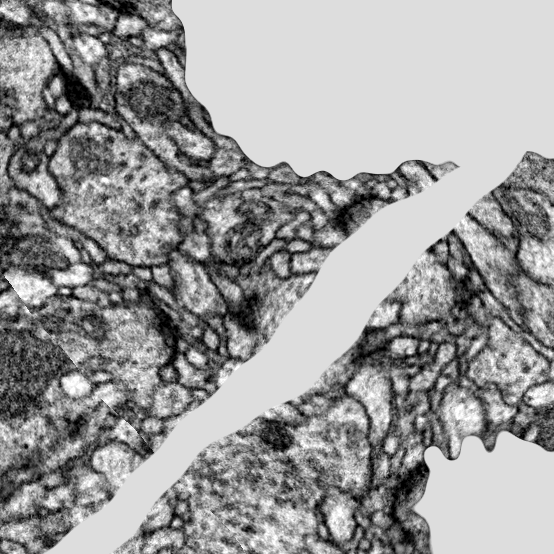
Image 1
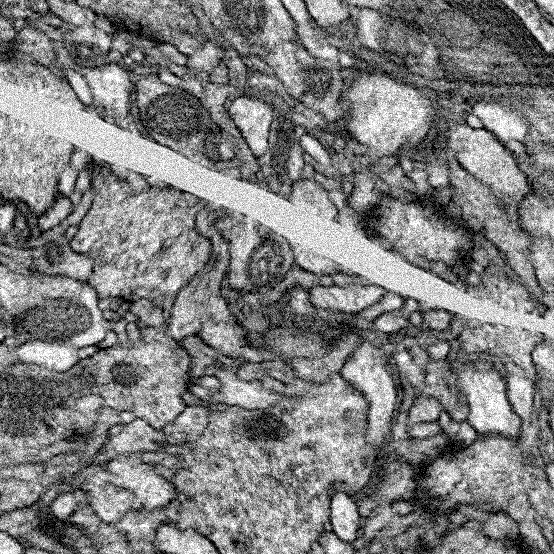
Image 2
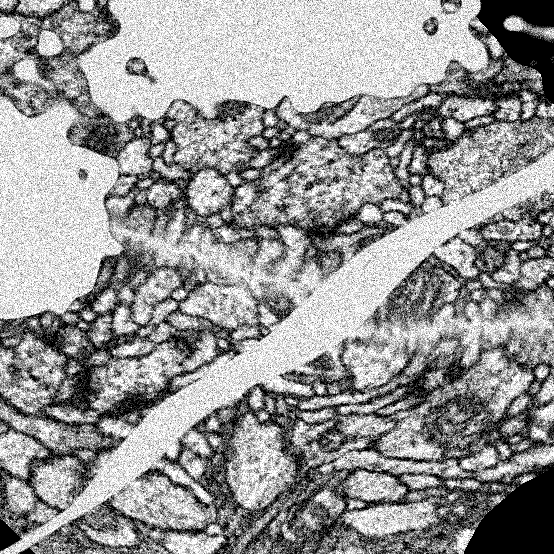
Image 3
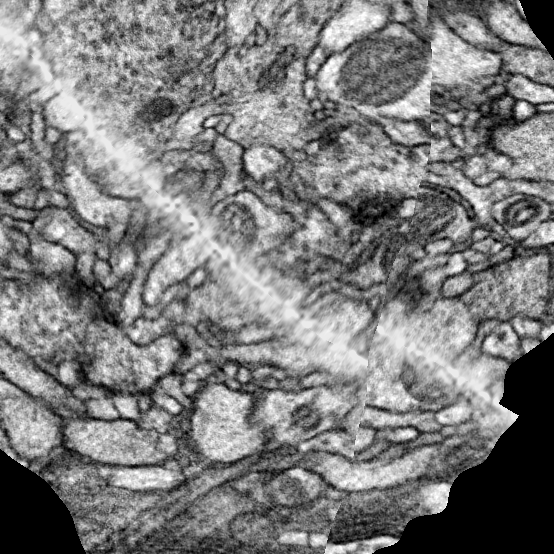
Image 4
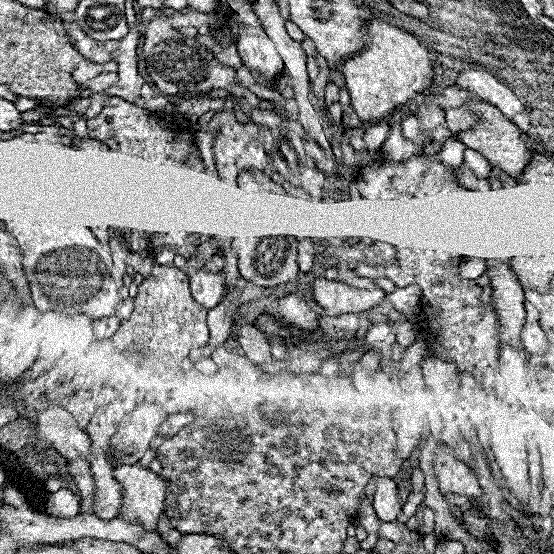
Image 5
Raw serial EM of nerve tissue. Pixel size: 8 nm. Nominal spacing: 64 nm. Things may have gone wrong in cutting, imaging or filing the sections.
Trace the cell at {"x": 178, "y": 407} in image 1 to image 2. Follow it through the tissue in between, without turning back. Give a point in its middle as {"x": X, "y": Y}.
{"x": 188, "y": 426}

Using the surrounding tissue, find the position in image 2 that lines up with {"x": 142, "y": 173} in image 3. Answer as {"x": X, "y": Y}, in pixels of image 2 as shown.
{"x": 233, "y": 373}

